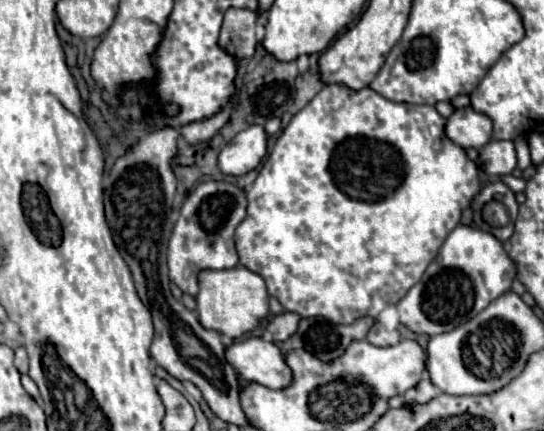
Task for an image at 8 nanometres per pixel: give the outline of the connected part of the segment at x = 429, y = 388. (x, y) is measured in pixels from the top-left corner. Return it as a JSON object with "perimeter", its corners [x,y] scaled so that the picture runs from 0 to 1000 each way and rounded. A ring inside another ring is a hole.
{"perimeter":[[[778,870],[778,879],[759,903],[752,903],[741,921],[744,921],[744,935],[756,940],[756,935],[785,935],[785,930],[800,926],[803,916],[807,916],[807,903],[792,889],[792,879],[785,870]]]}

